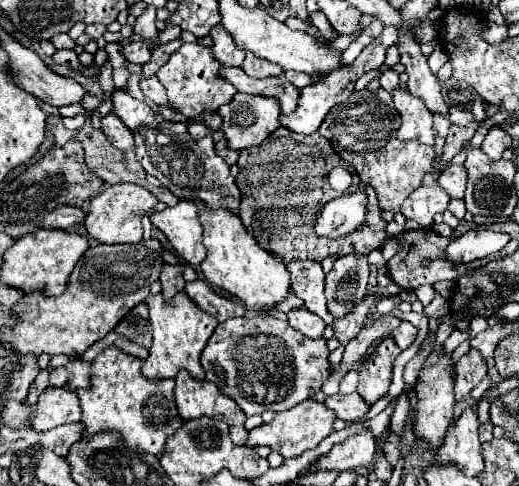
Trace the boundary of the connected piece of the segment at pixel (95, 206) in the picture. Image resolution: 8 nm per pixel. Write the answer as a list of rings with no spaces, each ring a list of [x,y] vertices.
[[[113,185],[101,191],[97,197],[91,199],[87,217],[85,217],[85,231],[99,243],[139,243],[143,239],[143,223],[141,219],[157,205],[157,197],[141,187],[141,185]]]

